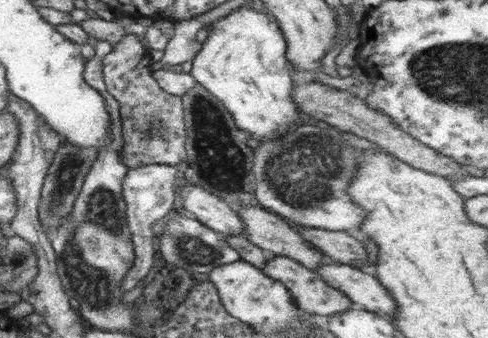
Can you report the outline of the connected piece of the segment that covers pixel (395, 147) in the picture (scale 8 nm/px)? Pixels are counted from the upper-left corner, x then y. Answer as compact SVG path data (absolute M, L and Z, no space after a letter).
M304 82L292 88L292 99L301 111L311 118L329 121L332 126L339 128L342 132L351 132L361 138L370 139L373 144L377 144L381 149L410 164L413 168L447 177L450 181L462 175L469 175L465 169L459 167L457 161L421 144L421 141L401 130L398 124L393 125L391 117L383 115L383 112L377 113L349 90L342 91L322 83Z

